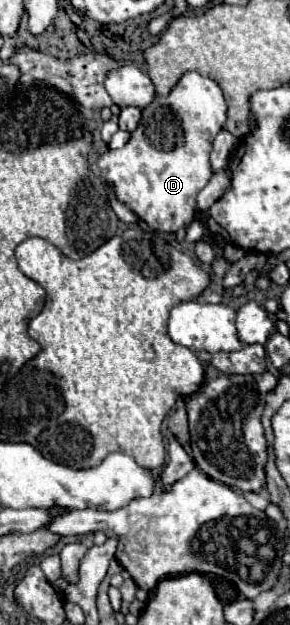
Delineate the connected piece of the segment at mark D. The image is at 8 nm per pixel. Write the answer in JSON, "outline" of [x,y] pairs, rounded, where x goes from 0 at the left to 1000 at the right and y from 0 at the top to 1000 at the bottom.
{"outline":[[[638,115],[624,128],[597,138],[583,154],[548,157],[493,173],[486,195],[472,208],[452,214],[452,224],[410,240],[369,240],[334,266],[348,272],[355,291],[390,291],[397,310],[417,323],[431,323],[486,352],[514,358],[514,365],[548,371],[610,371],[631,362],[652,362],[679,346],[679,310],[728,285],[721,240],[748,211],[769,205],[783,189],[783,166],[755,134],[728,125],[707,125],[679,115]]]}

